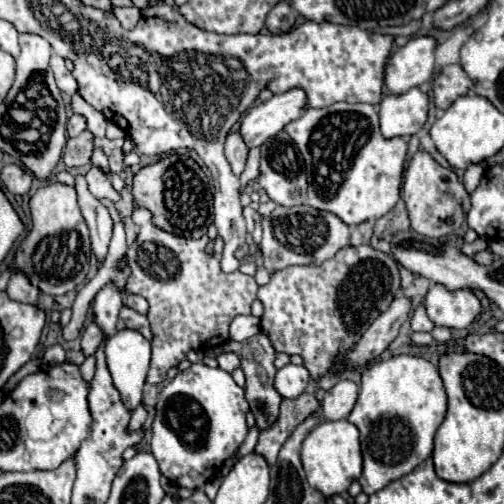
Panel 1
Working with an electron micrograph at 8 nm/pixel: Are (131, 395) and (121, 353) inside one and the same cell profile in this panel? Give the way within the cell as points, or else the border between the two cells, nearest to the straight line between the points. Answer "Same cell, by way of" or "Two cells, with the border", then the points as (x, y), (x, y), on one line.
Same cell, by way of (126, 375)

